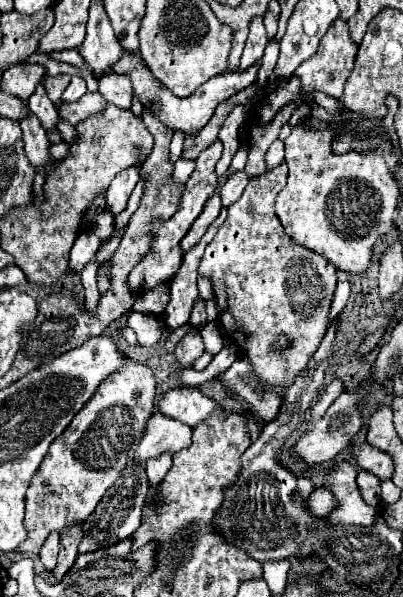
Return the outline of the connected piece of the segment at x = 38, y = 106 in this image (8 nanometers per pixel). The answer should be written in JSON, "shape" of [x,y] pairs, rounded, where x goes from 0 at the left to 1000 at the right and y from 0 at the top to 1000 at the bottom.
{"shape":[[[107,141],[92,144],[92,151],[82,154],[82,161],[67,168],[67,178],[82,191],[92,191],[92,198],[102,201],[102,211],[112,214],[112,221],[132,221],[141,204],[146,204],[146,191],[141,191],[141,181],[136,174],[112,161],[112,147]]]}

